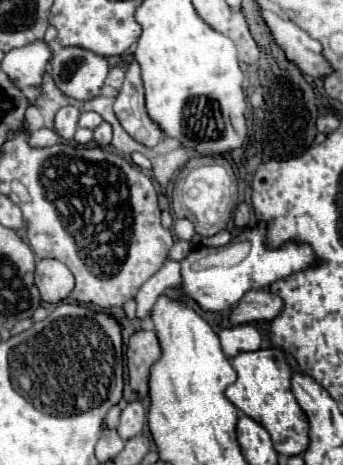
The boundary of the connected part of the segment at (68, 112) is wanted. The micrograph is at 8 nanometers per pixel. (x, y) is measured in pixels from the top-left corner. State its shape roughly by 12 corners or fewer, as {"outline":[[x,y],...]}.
{"outline":[[63,107],[55,117],[55,133],[73,139],[79,121],[75,107]]}

